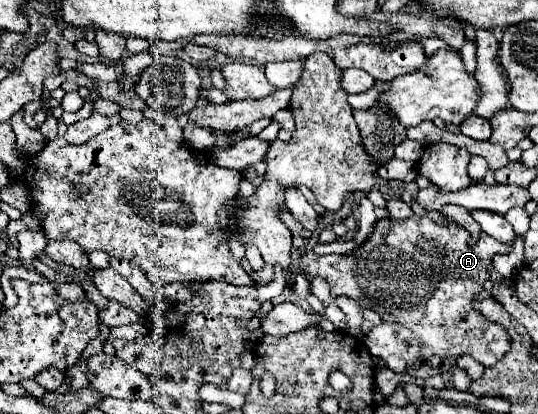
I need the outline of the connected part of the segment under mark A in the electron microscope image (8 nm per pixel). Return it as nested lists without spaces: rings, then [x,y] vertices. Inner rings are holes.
[[[427,211],[425,215],[413,215],[405,221],[399,219],[379,219],[371,237],[361,243],[349,255],[323,255],[317,257],[313,251],[305,251],[301,255],[301,271],[311,281],[315,277],[325,279],[331,285],[331,297],[351,297],[361,307],[375,311],[383,323],[399,323],[411,329],[415,335],[421,337],[421,355],[427,361],[433,355],[443,359],[471,355],[483,365],[495,365],[509,349],[511,339],[507,331],[483,315],[479,315],[471,307],[471,299],[475,293],[483,291],[483,283],[491,277],[491,257],[495,253],[509,253],[509,243],[499,243],[489,235],[481,235],[473,239],[469,231],[455,223],[447,223],[447,219],[439,211]]]

